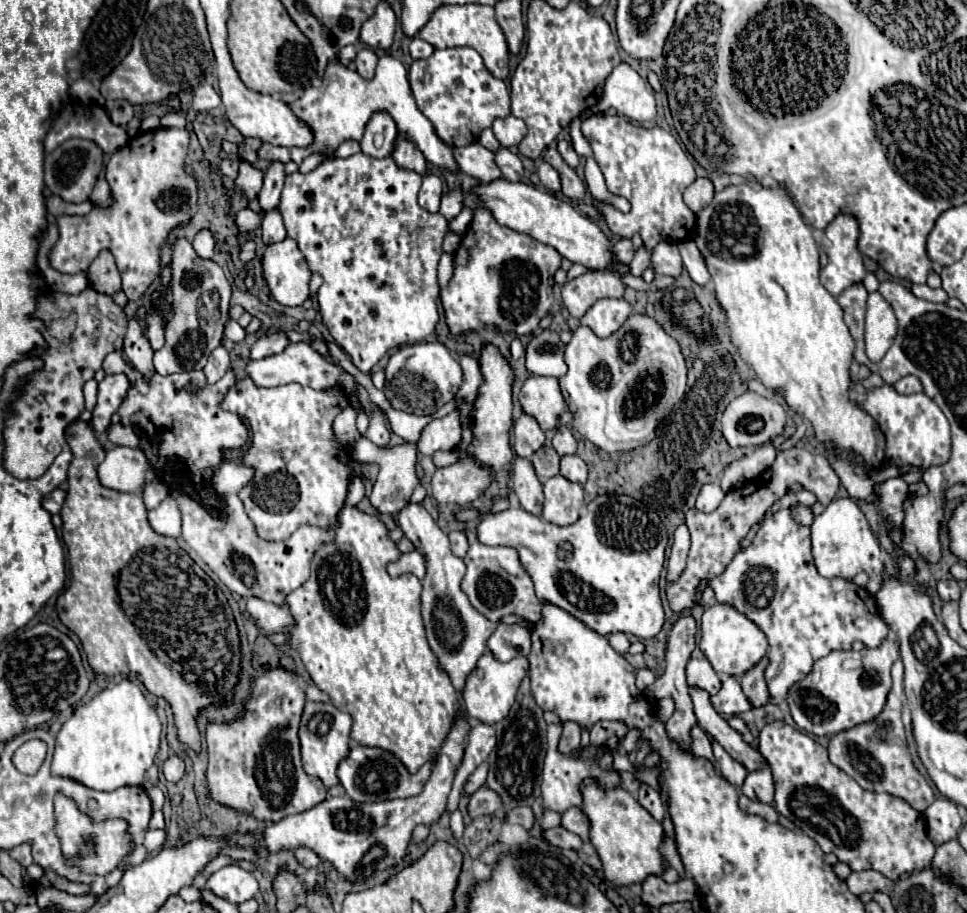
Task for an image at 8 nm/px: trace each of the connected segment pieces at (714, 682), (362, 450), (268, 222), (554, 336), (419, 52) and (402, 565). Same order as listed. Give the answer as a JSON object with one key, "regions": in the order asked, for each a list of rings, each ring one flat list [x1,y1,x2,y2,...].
{"regions":[[[691,658,687,662,685,674,687,674,687,684,691,688,701,688,701,690,709,692,711,696,717,694,721,688,721,680,719,680,717,672,711,668,711,664,705,658,701,658,701,660]],[[361,438,361,440,357,442,357,446,353,448,351,458,357,460,357,462,377,462,377,464,379,464,379,474,377,474,377,480,375,480,375,484,373,484,373,492,371,492,371,496,369,496,371,504,373,504,379,512,395,514,395,512,399,512,403,506,409,504,411,492,413,492,415,486,419,484,419,480,417,480,417,476,415,476,415,462,417,462,417,446,415,446,415,444,405,442,405,444,399,444,399,446,380,448,367,440,367,438]],[[275,210,275,212,265,212,263,214,263,242,265,244,273,244,273,242,281,242,287,232,285,232,285,226,283,226,283,218,281,214]],[[537,330,525,348,525,366,531,374,561,378,567,372,563,350,565,344,561,342,557,330]],[[413,36,413,38,411,38,409,52,411,52,411,58,413,58,413,60,419,60,419,58,429,58,433,50,435,50,435,48,433,48,429,42,421,40,419,36]],[[413,550,409,554,401,554,401,558,397,562,393,562,393,564,389,564,387,570,389,570,391,576,401,576,401,574,409,572,409,574,415,574,419,580,423,580,425,572,427,572,425,560,417,550]]]}

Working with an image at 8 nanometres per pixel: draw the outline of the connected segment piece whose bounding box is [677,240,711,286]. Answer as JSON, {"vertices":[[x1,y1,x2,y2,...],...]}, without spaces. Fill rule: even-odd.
{"vertices":[[683,240,683,244,677,244,679,246,679,252,681,252,681,258,683,258,683,264,689,272,689,276,697,282,697,284,705,284,711,280,707,268,705,268,705,262,701,258,701,252,697,250,695,242,693,240]]}

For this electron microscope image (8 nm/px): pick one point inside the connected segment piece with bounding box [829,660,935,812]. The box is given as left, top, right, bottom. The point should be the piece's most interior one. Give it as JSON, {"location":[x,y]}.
{"location":[871,754]}

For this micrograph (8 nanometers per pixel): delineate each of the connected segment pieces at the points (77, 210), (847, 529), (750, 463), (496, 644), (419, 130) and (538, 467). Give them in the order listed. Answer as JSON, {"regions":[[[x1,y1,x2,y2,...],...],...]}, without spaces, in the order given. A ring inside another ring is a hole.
{"regions":[[[49,196,47,198,47,210,49,214,55,218,55,216,69,216,69,214,77,214,77,216,85,216,87,212,91,212,93,204,89,200,85,200,83,204,71,204,71,202,65,202,65,200,59,200,59,196]],[[851,498,833,500,821,515,815,517,811,524,811,544,813,544,815,566,821,576,851,580,857,572,867,572,869,574,867,590,871,594,879,590,885,578,881,550,873,532,869,530,869,522,865,520,863,512,857,508,857,504]],[[769,442,769,444,763,444,763,446,755,448,753,452,747,452,743,458,731,462,725,468,723,478,721,478,723,492,729,492,729,490,741,486,745,480,757,478,761,472,765,472,773,464,775,456,777,456,777,450]],[[499,622,491,638,487,640,487,650,501,662,509,662,531,652,531,634,527,628,517,624]],[[387,54,379,58,375,76,371,80,363,80,363,76,359,76,357,72,343,66,337,58,331,60,331,64,327,64,327,68,325,68,323,84,319,88,307,88,303,92,303,96,291,104,291,108,305,124,311,126,311,130,315,134,315,142,309,148,279,148,279,146,271,146,271,144,263,144,263,148,259,150,259,158,279,160,279,162,293,160,293,162,301,164,303,158,313,152,335,150,349,138,361,140,365,124,369,122,371,114,375,110,387,110,393,116,399,132,405,134,407,138,411,138,429,162,433,162,439,168,453,170,453,172,459,170,451,148,447,144,443,144,443,140,439,140,439,136,433,130,433,124,415,106,415,98,413,98,409,82,407,82,405,66]],[[539,448,531,458,529,458,535,466,535,472,541,480,557,476,559,474,559,456,553,448]]]}

